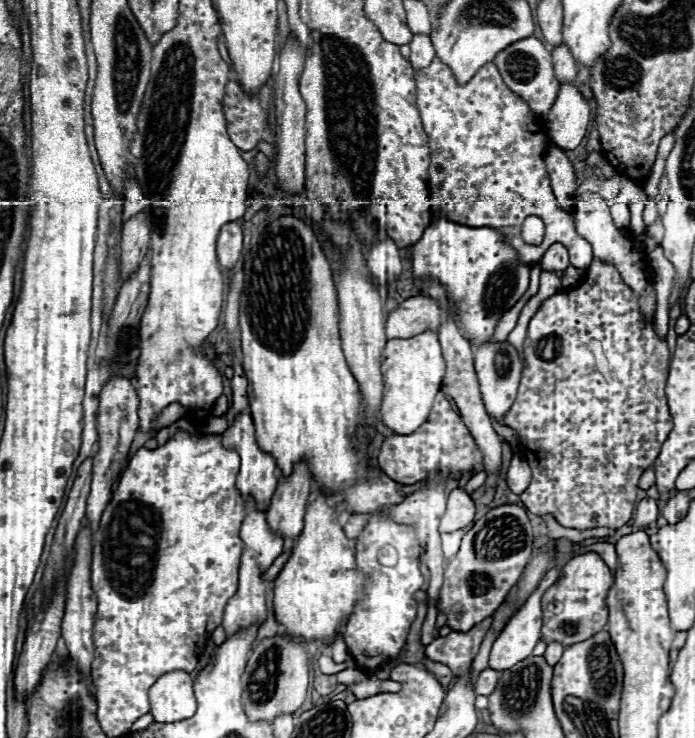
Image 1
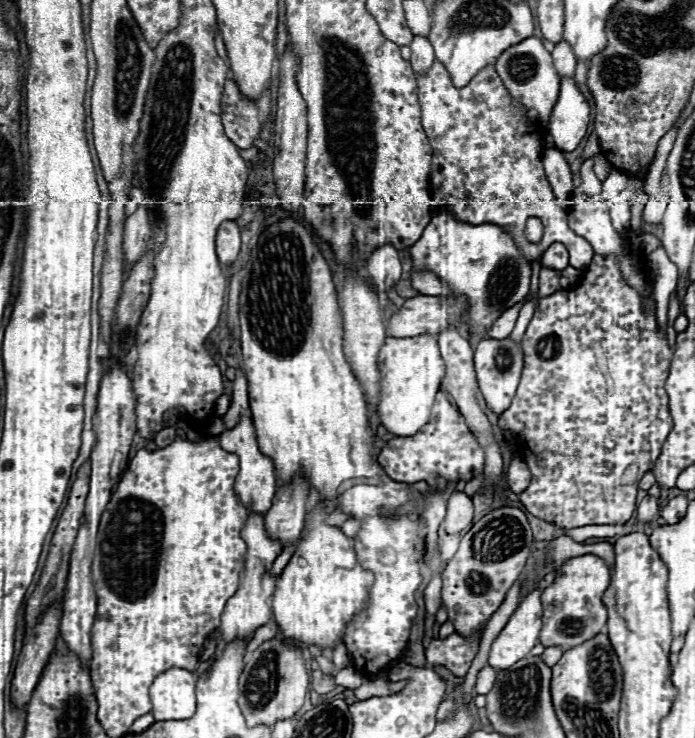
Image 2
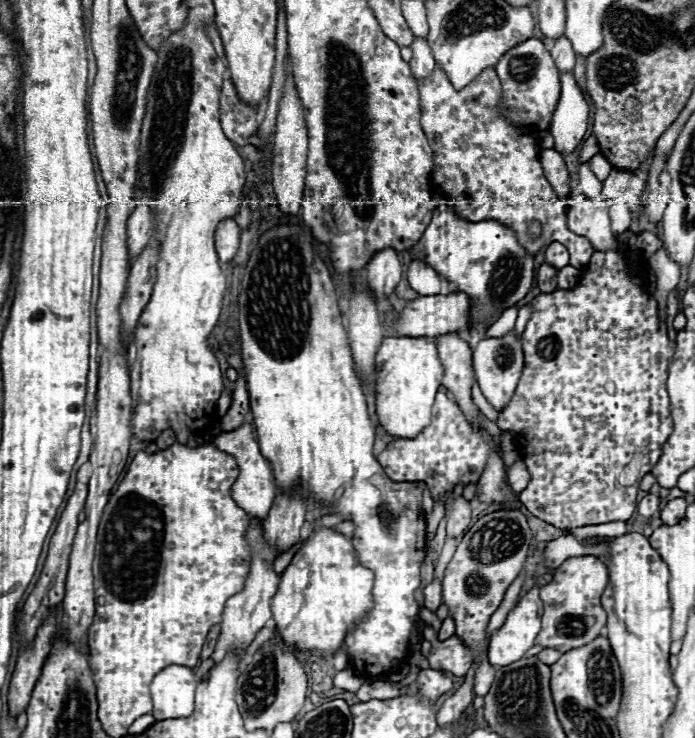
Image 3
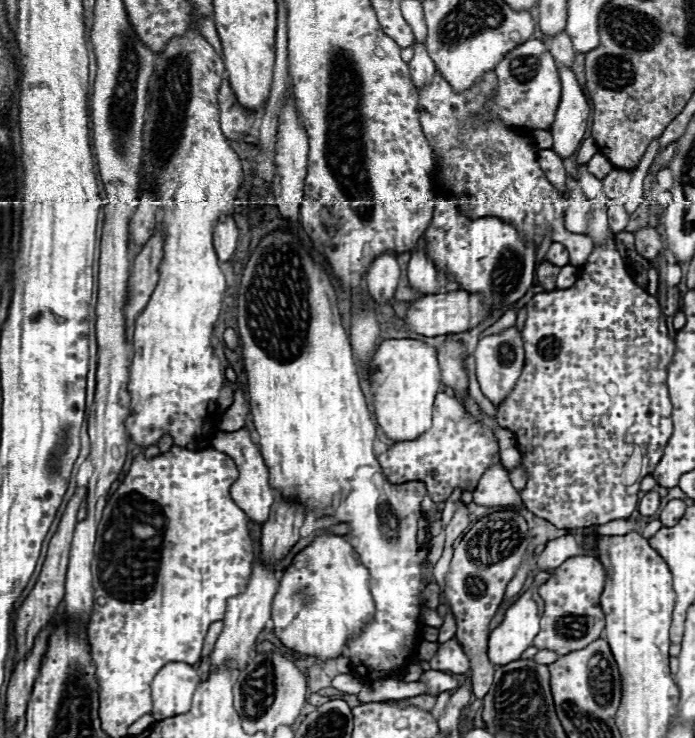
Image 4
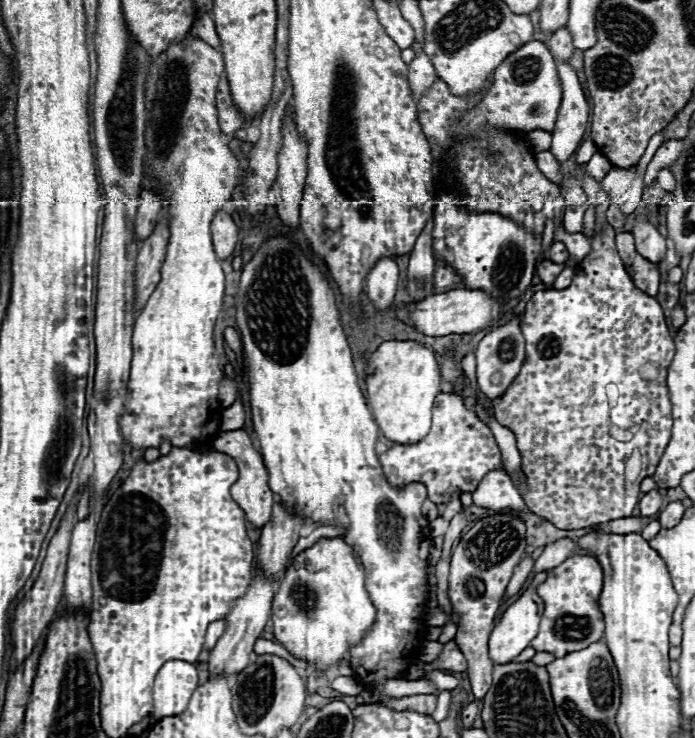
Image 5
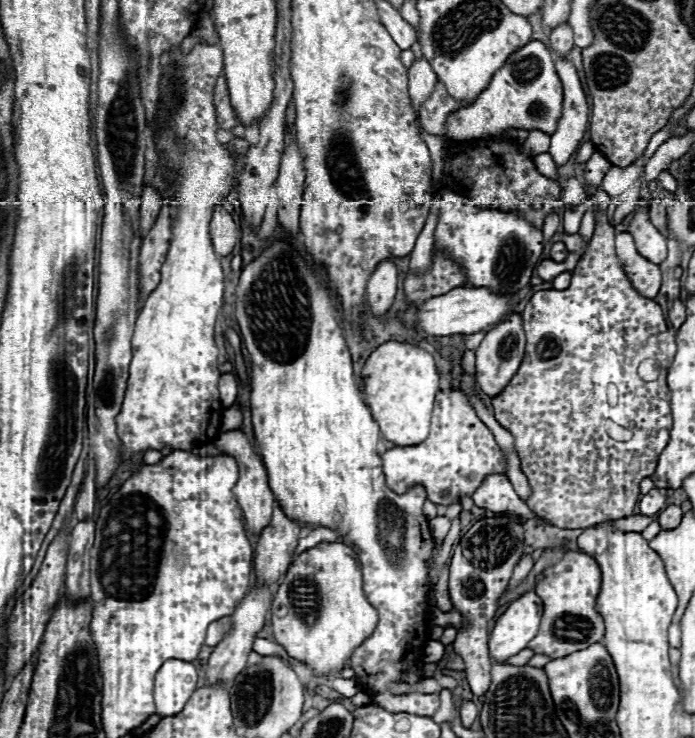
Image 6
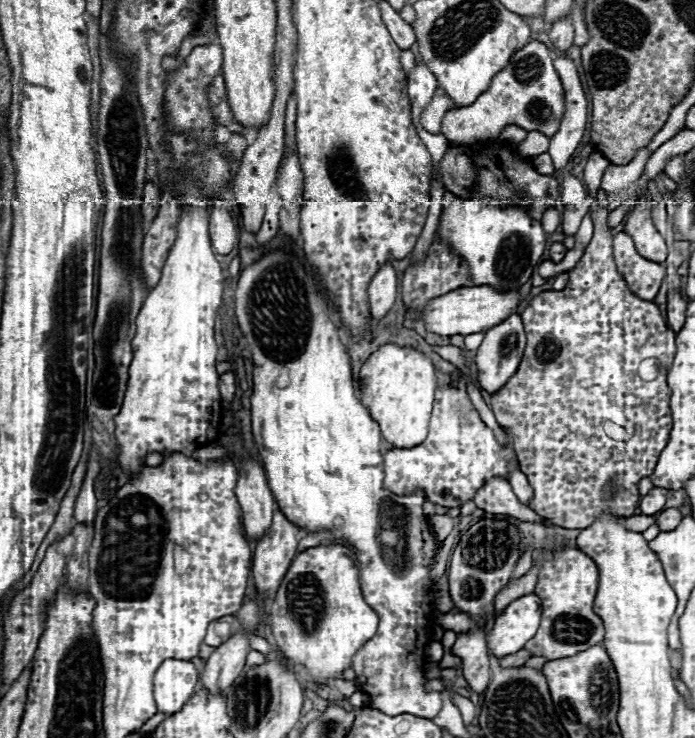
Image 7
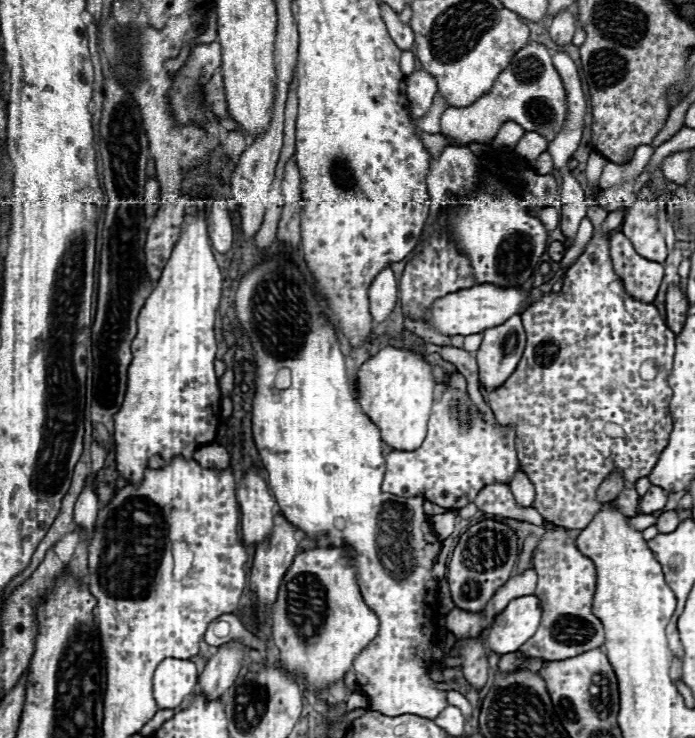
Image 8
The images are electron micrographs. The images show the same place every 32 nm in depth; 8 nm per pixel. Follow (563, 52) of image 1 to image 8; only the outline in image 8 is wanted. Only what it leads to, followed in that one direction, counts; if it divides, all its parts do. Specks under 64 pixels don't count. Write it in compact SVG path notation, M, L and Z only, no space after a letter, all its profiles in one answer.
M570 10L558 14L558 16L550 22L550 28L548 28L550 38L552 38L560 48L564 48L564 46L568 46L568 44L572 42L574 30L576 30L576 28L574 28L574 16L572 16Z

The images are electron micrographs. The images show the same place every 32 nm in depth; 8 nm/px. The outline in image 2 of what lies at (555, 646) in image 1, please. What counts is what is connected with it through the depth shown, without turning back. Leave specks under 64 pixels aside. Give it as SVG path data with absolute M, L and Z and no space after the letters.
M548 646L540 658L542 658L548 666L554 666L554 664L558 662L558 658L562 658L562 648L560 648L560 646Z

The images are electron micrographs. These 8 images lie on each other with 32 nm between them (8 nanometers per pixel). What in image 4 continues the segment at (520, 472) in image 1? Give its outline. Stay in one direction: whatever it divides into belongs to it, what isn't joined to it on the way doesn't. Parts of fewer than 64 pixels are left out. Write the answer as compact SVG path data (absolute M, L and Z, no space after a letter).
M518 464L516 468L510 470L510 482L512 482L512 486L514 486L516 490L522 490L522 488L526 486L526 482L528 482L528 474L526 474L526 470L524 470L522 464Z

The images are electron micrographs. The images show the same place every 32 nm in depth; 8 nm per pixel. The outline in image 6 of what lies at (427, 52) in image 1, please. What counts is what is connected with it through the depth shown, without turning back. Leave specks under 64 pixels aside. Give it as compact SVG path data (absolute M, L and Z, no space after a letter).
M424 56L414 60L414 64L408 70L408 76L410 76L410 86L408 86L410 98L414 102L414 108L420 108L420 104L430 96L430 90L434 88L438 78Z

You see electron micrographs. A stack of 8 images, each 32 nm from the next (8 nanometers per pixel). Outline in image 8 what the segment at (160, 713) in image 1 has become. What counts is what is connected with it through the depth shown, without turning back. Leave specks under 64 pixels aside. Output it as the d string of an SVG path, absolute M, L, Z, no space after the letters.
M166 658L154 672L154 698L160 710L178 708L196 688L198 672L194 662Z

